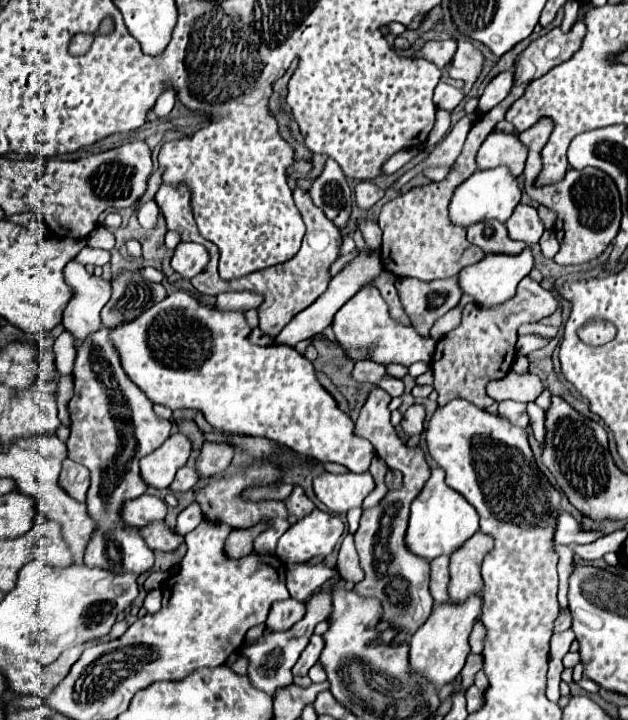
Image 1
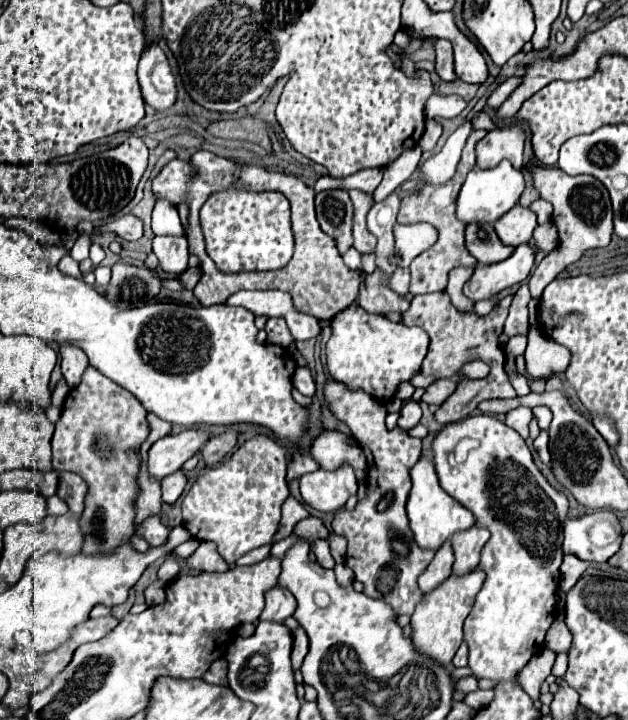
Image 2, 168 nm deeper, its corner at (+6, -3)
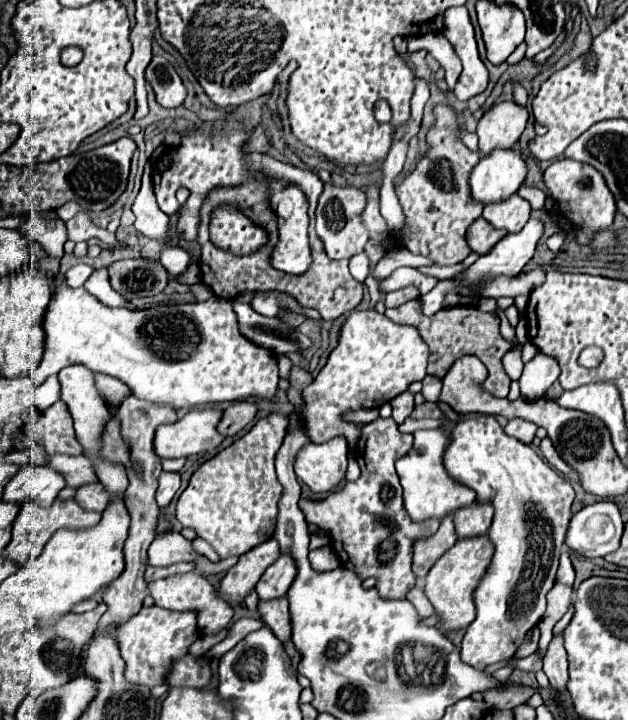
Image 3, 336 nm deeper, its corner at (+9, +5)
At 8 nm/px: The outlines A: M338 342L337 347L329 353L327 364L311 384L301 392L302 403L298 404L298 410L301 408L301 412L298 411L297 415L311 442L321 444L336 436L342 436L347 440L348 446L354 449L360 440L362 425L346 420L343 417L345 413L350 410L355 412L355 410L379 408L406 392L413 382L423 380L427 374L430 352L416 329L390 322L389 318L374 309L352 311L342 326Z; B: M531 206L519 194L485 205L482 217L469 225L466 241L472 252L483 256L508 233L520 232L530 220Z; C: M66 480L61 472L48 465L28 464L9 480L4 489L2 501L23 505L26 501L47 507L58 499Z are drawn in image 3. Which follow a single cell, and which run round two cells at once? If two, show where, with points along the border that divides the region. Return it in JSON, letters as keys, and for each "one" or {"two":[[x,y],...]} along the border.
{"A":"one","B":{"two":[[482,217],[495,227],[503,228],[508,232]]},"C":"one"}

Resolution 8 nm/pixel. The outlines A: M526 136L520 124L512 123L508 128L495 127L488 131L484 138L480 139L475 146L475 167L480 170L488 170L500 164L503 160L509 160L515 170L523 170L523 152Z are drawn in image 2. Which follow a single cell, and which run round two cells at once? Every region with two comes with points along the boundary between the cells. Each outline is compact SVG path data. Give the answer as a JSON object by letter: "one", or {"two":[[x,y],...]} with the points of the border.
{"A":"one"}

